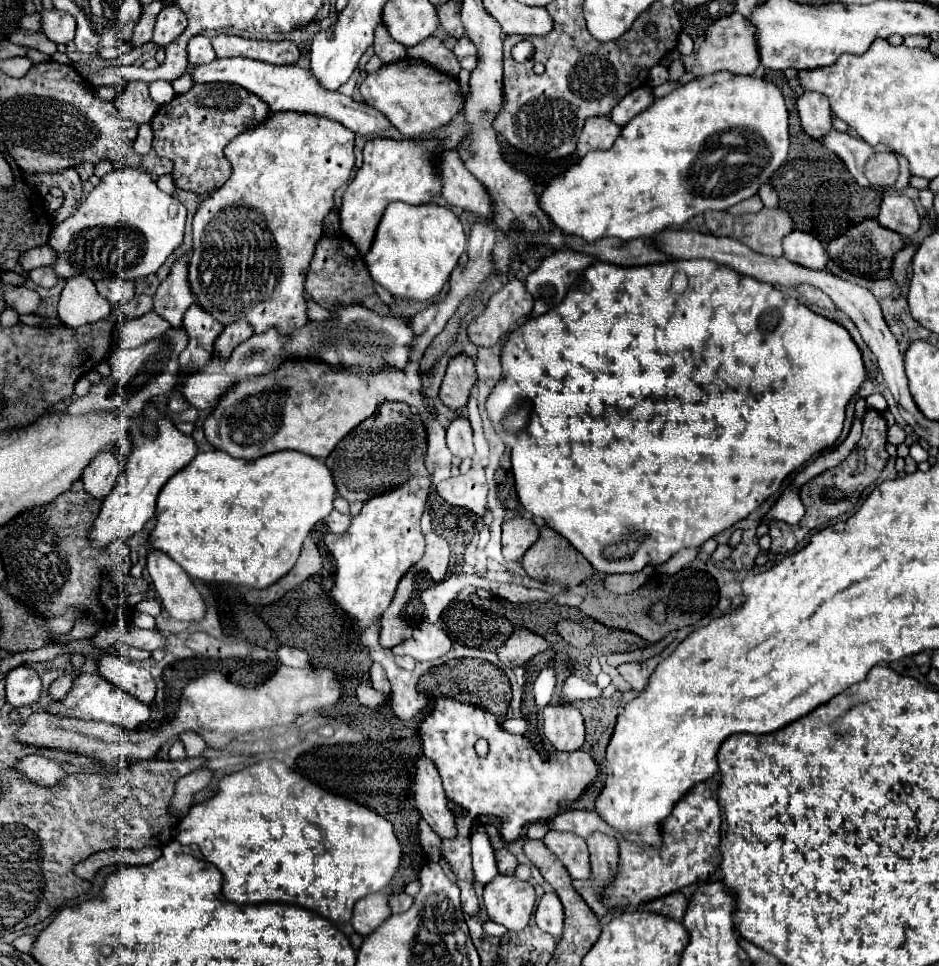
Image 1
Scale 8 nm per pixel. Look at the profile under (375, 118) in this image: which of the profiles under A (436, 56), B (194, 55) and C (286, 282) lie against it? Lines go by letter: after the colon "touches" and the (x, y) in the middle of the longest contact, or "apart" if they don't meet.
A: apart
B: touches (203, 63)
C: touches (319, 115)

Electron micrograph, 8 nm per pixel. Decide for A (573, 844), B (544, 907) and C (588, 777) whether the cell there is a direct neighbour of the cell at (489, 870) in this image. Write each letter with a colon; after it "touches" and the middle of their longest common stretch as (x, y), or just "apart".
A: apart
B: apart
C: touches (471, 854)

